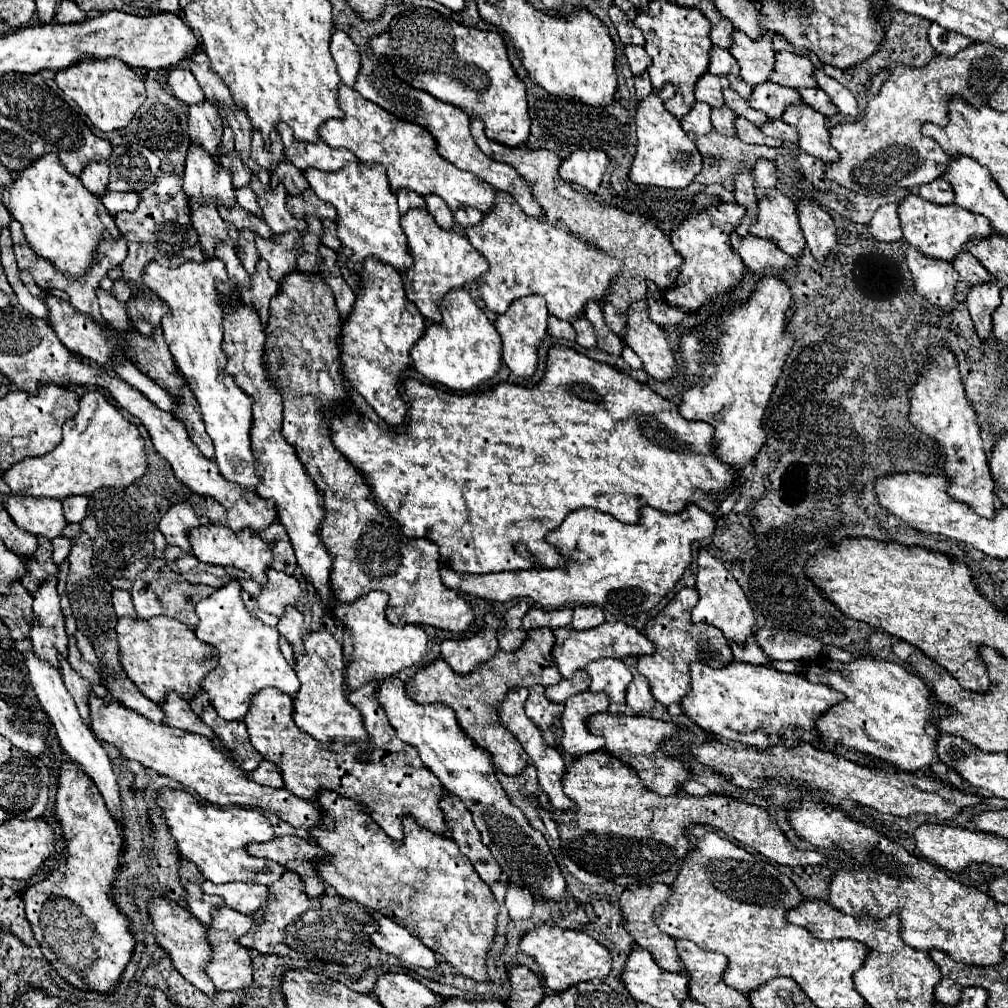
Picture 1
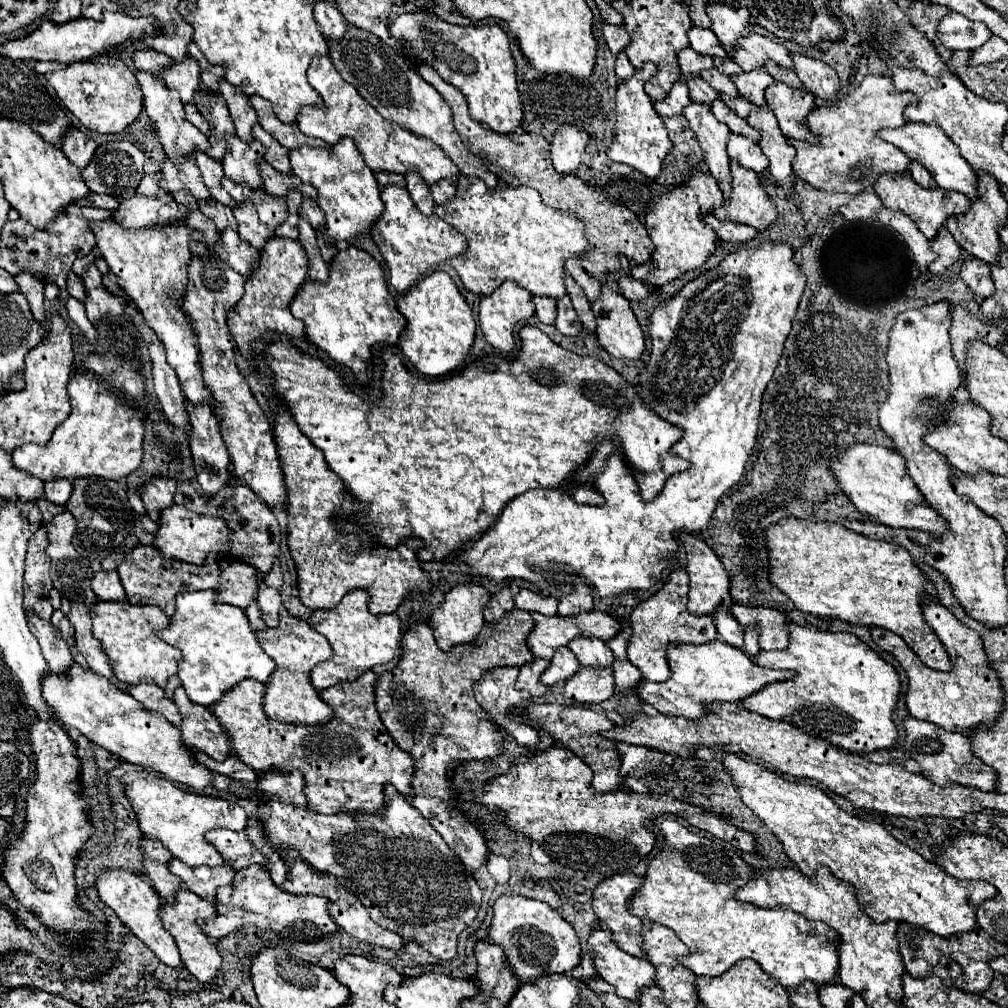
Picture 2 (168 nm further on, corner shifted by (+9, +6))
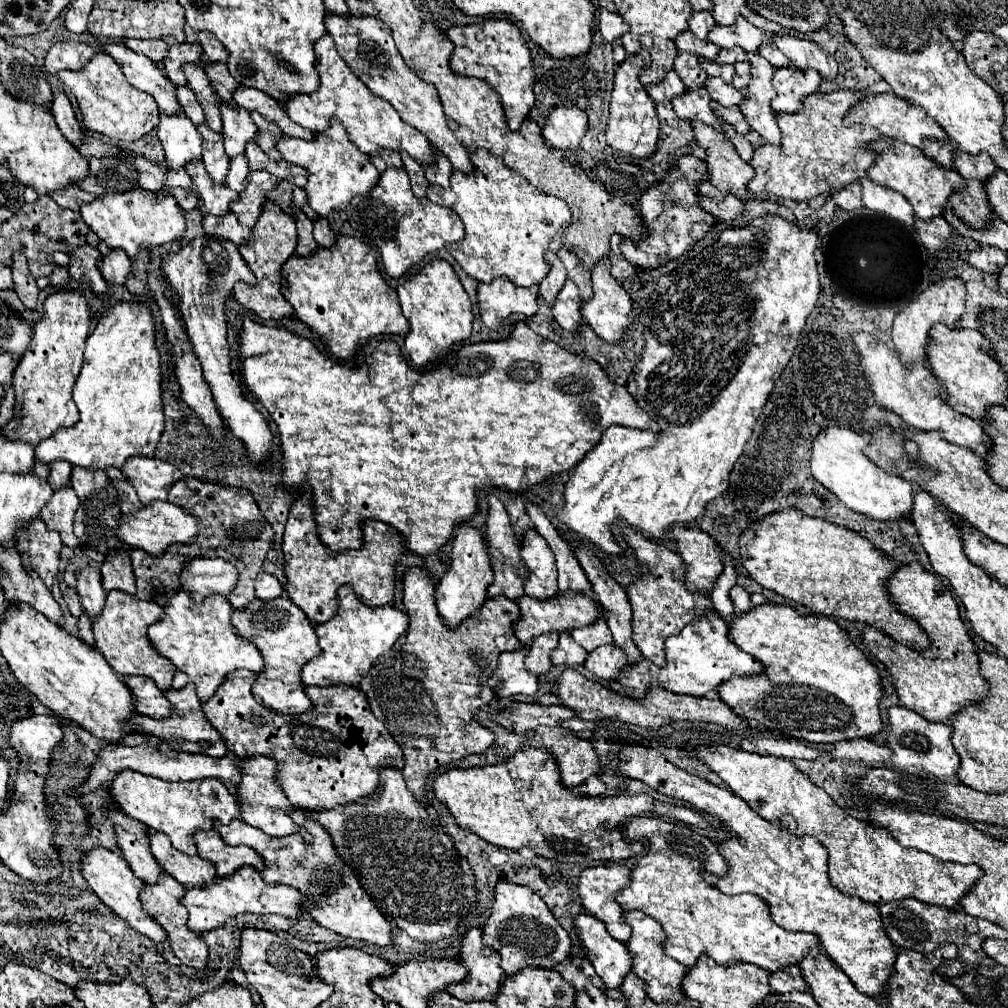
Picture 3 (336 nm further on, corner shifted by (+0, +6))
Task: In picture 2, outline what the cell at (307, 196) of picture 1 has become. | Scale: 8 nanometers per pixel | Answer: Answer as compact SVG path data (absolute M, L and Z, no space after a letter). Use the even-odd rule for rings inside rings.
M262 160L262 164L258 164L258 168L260 168L264 192L268 192L268 194L272 194L272 196L284 198L290 188L298 188L304 196L316 200L318 192L314 190L314 186L298 180L298 176L294 176L294 174L282 174L282 172L274 170L266 160Z

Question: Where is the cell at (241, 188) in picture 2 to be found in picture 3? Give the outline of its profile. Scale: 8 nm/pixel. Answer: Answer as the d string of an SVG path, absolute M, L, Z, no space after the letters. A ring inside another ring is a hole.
M239 156L239 158L231 160L225 186L231 188L231 190L235 190L237 194L241 194L247 188L247 176L249 176L249 172L251 170L249 170L249 164L247 164L245 156Z

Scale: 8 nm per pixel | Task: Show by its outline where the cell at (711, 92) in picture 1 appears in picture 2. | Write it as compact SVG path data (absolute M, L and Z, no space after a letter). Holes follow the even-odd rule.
M690 46L682 48L682 52L678 52L678 64L680 70L684 72L684 76L698 76L702 70L712 68L712 58L710 56L702 56L698 52L694 52Z

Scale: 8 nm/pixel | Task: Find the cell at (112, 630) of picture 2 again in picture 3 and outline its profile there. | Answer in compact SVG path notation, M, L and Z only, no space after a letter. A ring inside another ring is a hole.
M111 590L107 594L107 602L105 608L101 610L99 618L92 624L93 636L95 636L95 650L109 662L109 666L119 674L119 676L147 676L153 678L159 690L167 690L173 682L175 676L175 666L171 664L171 660L167 660L165 656L161 656L149 636L147 636L147 628L153 622L163 620L165 610L157 604L151 602L141 602L139 598L119 592L119 590Z

